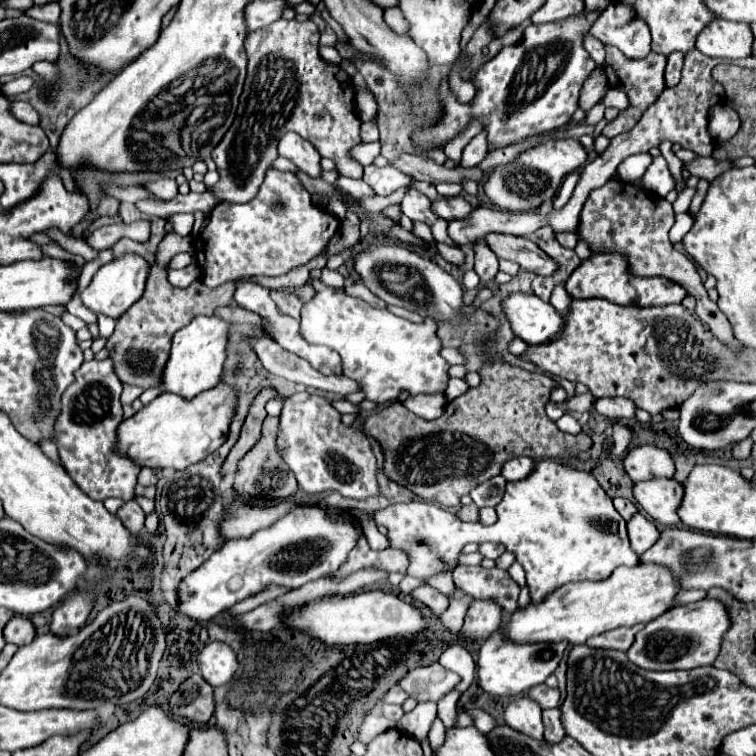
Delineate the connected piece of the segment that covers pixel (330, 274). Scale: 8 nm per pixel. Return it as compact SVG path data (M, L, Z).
M324 268L322 270L322 282L326 282L328 286L334 286L334 288L340 288L340 286L344 286L344 276L336 270Z

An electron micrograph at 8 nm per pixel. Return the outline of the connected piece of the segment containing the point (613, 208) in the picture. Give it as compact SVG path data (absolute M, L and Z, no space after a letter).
M610 180L606 186L592 190L590 198L582 210L582 222L578 228L578 236L590 242L594 252L622 252L630 260L630 272L638 276L664 276L678 282L696 298L696 316L708 324L710 332L730 350L740 352L744 348L742 342L734 338L732 326L726 316L720 312L716 302L710 302L708 292L700 280L696 264L678 250L674 250L668 232L674 224L674 210L666 198L656 198L648 190L636 188L630 182Z

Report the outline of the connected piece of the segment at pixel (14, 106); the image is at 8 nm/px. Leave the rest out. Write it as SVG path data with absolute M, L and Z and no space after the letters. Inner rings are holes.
M14 100L10 104L10 112L16 114L16 118L20 122L28 122L28 124L38 124L38 112L28 104L28 102L20 102L20 100Z

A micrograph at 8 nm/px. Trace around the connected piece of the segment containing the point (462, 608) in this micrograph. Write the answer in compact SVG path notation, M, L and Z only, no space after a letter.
M450 602L450 608L442 614L442 624L450 634L458 634L462 630L462 622L464 622L464 614L466 614L466 602Z

